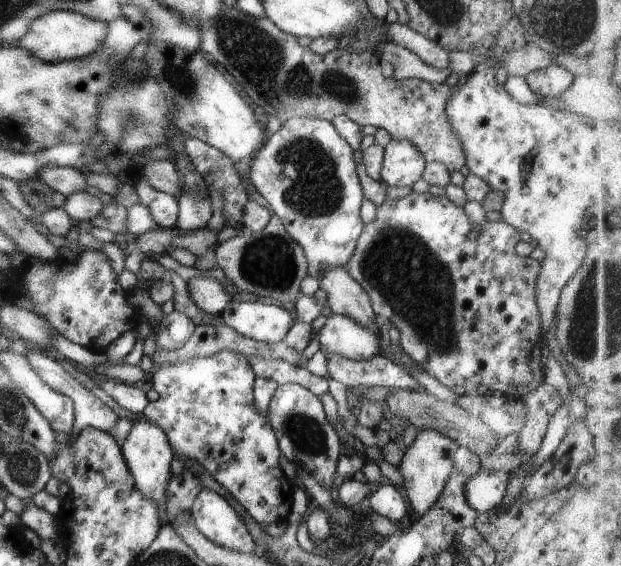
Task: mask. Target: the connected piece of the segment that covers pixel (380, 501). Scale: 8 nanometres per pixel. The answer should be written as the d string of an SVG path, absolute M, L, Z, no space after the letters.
M382 484L369 498L371 508L377 514L399 522L407 514L407 502L403 500L402 490L397 486Z

